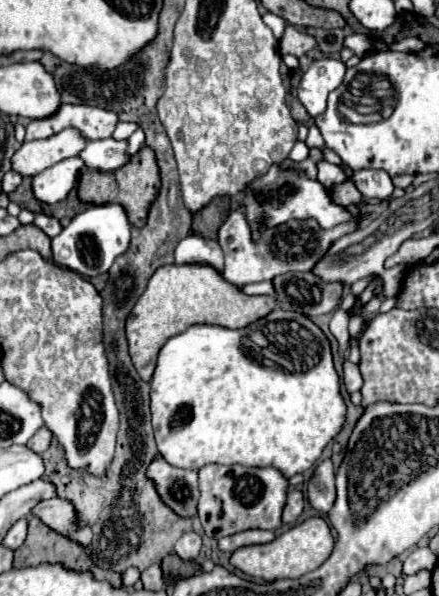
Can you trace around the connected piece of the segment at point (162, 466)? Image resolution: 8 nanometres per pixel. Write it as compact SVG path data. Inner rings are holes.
M154 455L146 469L146 477L154 483L160 499L180 517L198 515L198 473L172 467L160 455Z

